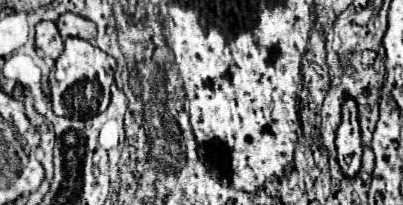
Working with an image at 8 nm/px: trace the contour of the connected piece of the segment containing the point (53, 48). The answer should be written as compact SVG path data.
M41 21L35 27L35 43L37 47L51 59L57 59L63 53L63 39L53 21Z

